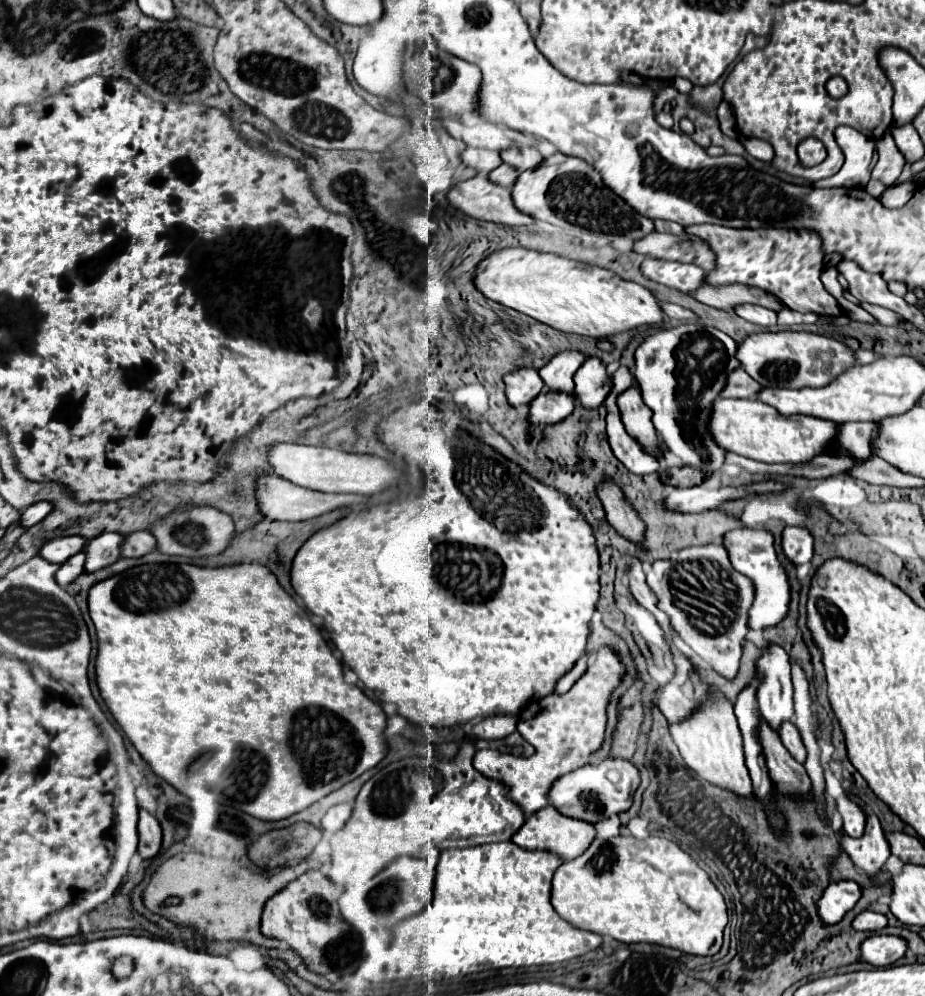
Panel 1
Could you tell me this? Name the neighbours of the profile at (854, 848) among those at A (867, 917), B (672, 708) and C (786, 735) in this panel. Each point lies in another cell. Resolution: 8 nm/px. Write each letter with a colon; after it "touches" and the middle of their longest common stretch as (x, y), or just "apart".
A: apart
B: apart
C: apart

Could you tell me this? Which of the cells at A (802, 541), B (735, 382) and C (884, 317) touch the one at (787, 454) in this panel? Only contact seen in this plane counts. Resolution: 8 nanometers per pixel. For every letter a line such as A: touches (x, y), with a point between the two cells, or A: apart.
A: apart
B: touches (737, 398)
C: apart

